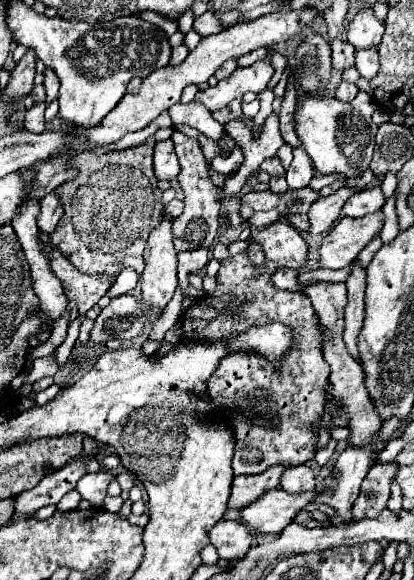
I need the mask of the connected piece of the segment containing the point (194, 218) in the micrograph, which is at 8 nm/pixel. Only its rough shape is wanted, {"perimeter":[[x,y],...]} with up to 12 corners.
{"perimeter":[[174,130],[184,212],[172,222],[178,252],[210,248],[218,190],[196,138]]}

